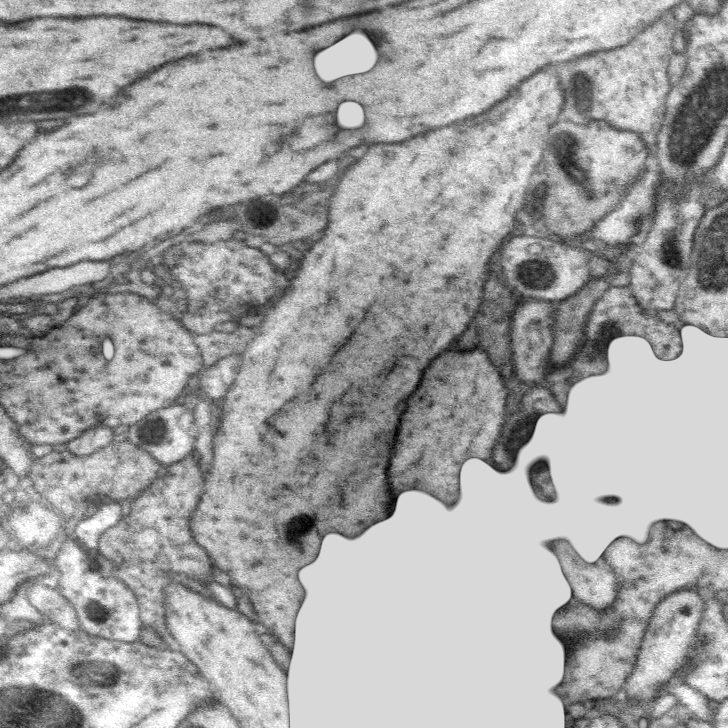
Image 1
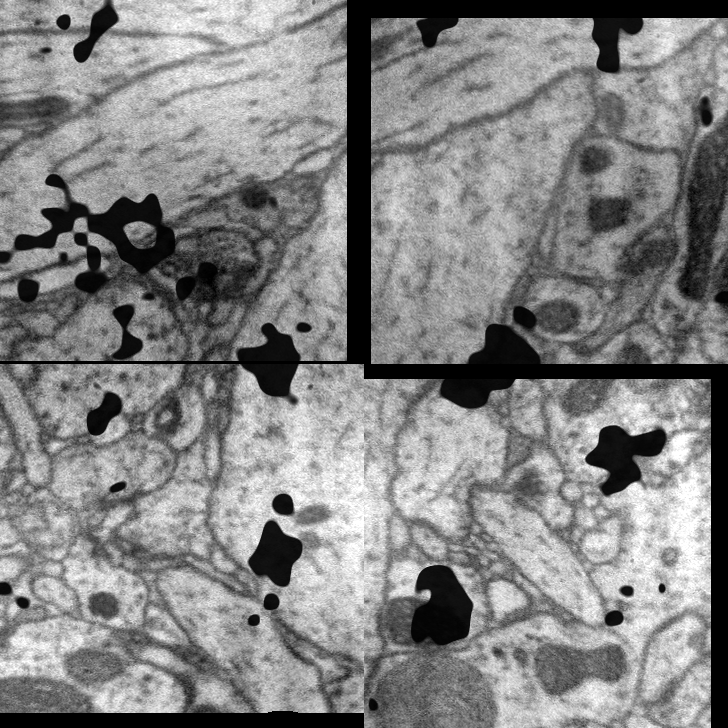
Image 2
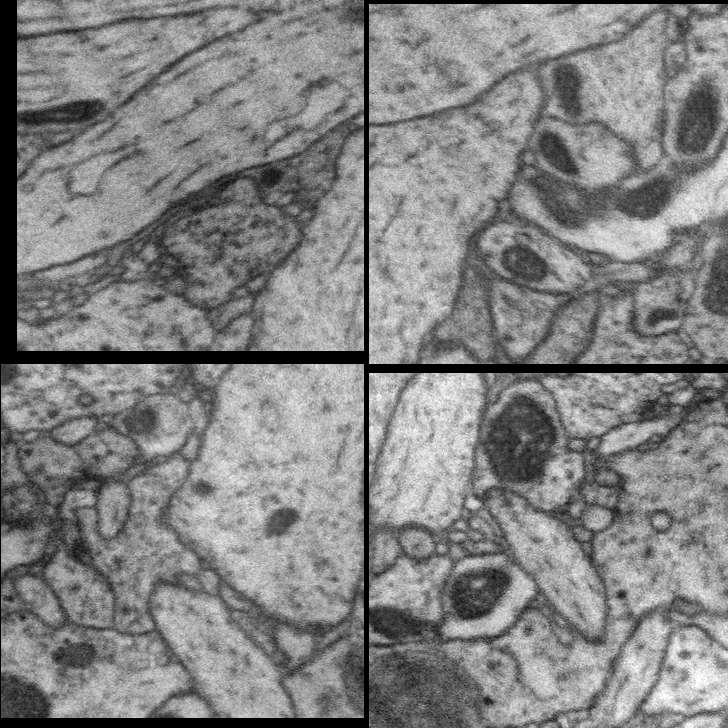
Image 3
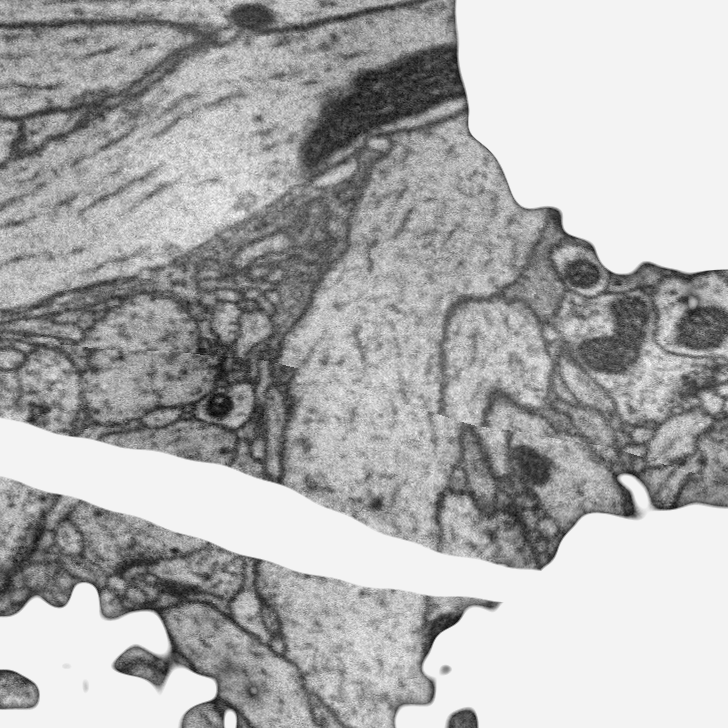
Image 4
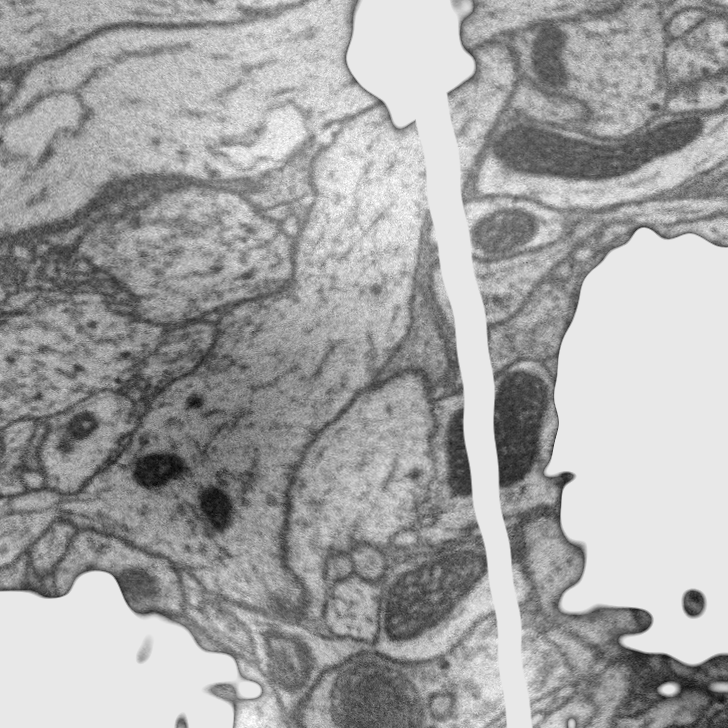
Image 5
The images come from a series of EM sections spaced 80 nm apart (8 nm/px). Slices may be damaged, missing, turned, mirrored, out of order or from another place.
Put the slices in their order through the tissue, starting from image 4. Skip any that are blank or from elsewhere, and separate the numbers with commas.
4, 2, 1, 3, 5

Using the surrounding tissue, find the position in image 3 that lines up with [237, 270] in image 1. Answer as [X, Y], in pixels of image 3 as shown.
[253, 238]

